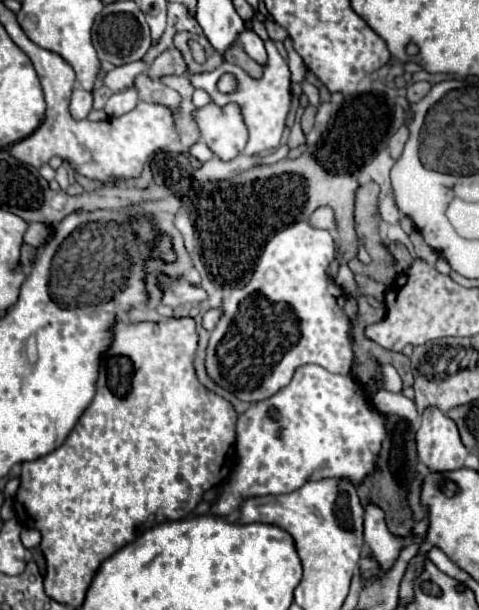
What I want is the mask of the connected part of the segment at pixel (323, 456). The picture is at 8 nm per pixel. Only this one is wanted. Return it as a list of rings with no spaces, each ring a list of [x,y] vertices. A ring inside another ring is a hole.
[[[304,364],[296,368],[288,388],[280,388],[276,396],[268,400],[254,402],[244,414],[236,420],[236,466],[224,484],[224,492],[220,500],[214,504],[212,514],[218,516],[234,516],[242,502],[254,496],[268,494],[288,494],[300,488],[308,480],[316,478],[340,478],[348,480],[354,486],[360,486],[374,470],[378,462],[378,454],[382,448],[382,440],[386,436],[386,416],[380,414],[362,382],[354,376],[332,374],[318,364]]]

